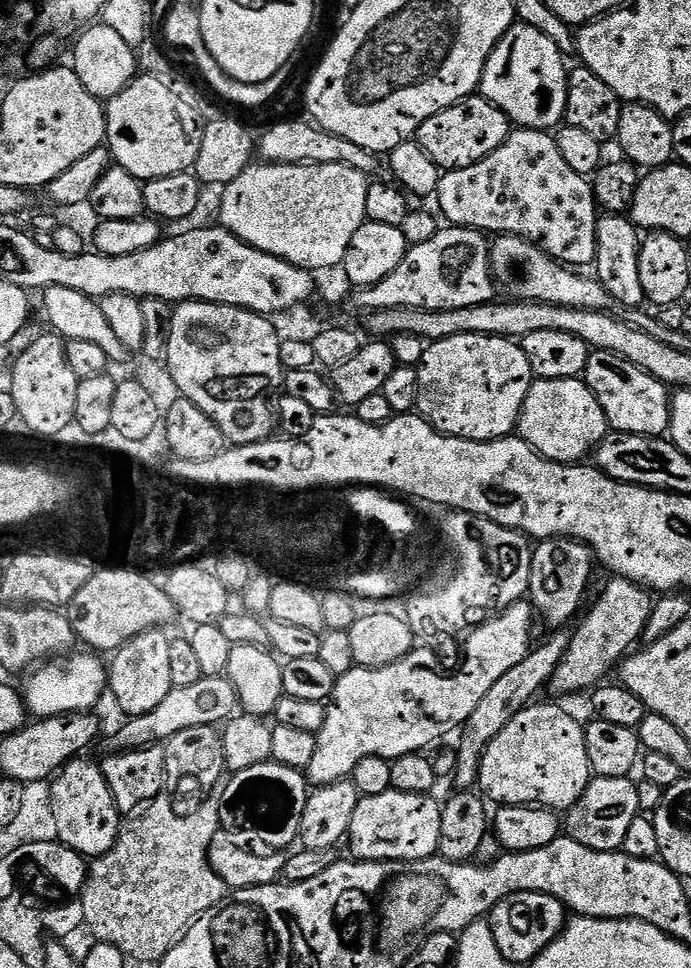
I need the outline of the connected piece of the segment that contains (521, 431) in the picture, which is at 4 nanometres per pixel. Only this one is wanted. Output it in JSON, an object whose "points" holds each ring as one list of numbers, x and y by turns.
{"points":[[562,378,561,380,533,379,530,390,524,399,520,411,518,435,545,460,552,460,555,464,575,465,583,456,591,457,596,449,604,443,609,435,608,419,594,394,588,389,587,384,580,378]]}

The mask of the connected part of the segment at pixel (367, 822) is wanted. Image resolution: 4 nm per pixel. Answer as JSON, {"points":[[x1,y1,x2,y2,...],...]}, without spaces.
{"points":[[396,789,378,796,361,796,358,806,354,810,354,818,350,822,346,837,346,844,352,847,351,855,357,861,402,861,404,863,429,860,435,857,439,853,442,806,440,802,437,803,432,798,434,797,428,794,406,794,398,792]]}

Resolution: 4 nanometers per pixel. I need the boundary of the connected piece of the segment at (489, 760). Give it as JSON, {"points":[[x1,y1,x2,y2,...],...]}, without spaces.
{"points":[[538,703,516,714,490,742,482,758,478,788,496,806,535,806,564,814,582,798,586,786,594,778,590,758,587,757,585,725,564,714,559,703]]}

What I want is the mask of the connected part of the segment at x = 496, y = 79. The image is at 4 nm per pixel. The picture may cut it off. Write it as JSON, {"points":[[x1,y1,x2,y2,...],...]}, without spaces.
{"points":[[513,27,496,43,496,49,490,54,479,91,495,108,502,109,513,125,537,130,555,129,565,119,564,111,568,105,570,72,567,67,564,69,564,60,565,53,560,52,542,30]]}

